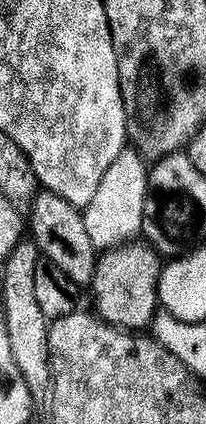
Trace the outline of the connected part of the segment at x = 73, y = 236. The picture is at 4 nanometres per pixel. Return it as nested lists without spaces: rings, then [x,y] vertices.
[[[41,189],[32,200],[26,226],[31,241],[35,242],[36,249],[47,261],[58,264],[58,268],[62,268],[62,272],[66,272],[66,276],[70,276],[70,280],[74,280],[80,287],[91,287],[98,251],[86,232],[81,207],[70,204],[70,200],[58,196],[53,190]]]

